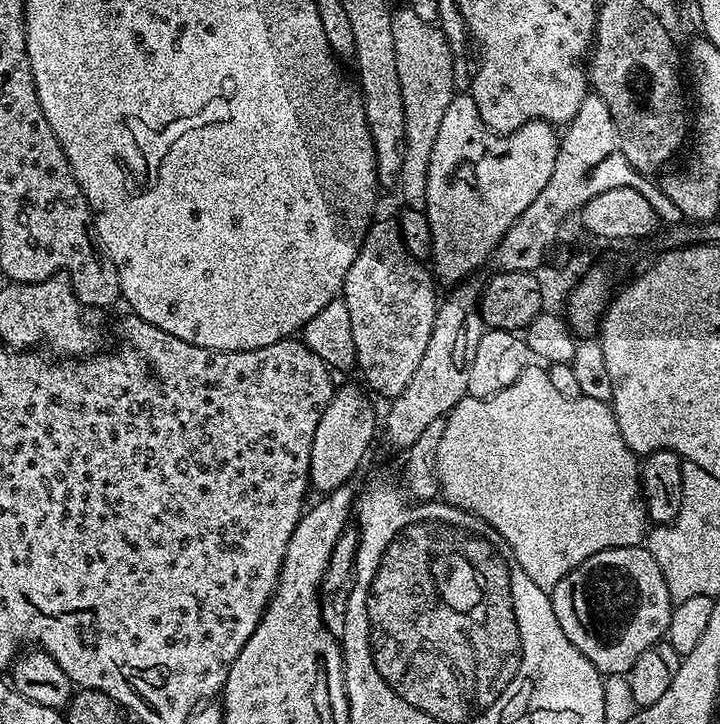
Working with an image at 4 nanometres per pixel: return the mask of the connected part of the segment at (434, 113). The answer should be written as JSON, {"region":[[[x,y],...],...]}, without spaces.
{"region":[[[409,6],[397,7],[392,14],[394,26],[394,52],[398,58],[398,82],[402,86],[402,100],[406,110],[406,140],[404,141],[404,169],[398,181],[398,189],[404,195],[405,205],[423,205],[426,198],[426,182],[430,166],[430,150],[434,150],[434,138],[438,138],[438,126],[442,126],[442,114],[457,95],[456,76],[452,73],[454,52],[435,23],[422,21]]]}

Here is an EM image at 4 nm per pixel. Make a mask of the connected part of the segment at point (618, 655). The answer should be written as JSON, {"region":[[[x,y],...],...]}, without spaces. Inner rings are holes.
{"region":[[[647,547],[607,548],[582,562],[558,586],[550,589],[552,609],[562,626],[562,634],[604,676],[623,676],[642,658],[642,650],[661,643],[671,624],[674,601],[666,586],[666,578],[648,553]]]}

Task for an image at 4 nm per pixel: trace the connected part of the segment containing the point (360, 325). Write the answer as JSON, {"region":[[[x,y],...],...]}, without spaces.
{"region":[[[377,219],[364,237],[359,254],[355,256],[354,265],[347,271],[341,288],[356,350],[357,371],[362,372],[369,384],[367,387],[374,394],[376,392],[386,396],[388,400],[395,399],[406,388],[406,383],[410,382],[414,371],[418,370],[422,355],[429,345],[430,334],[433,332],[433,324],[439,308],[438,295],[436,296],[434,286],[435,277],[425,267],[427,265],[423,261],[414,259],[405,248],[399,223],[395,219]]]}

